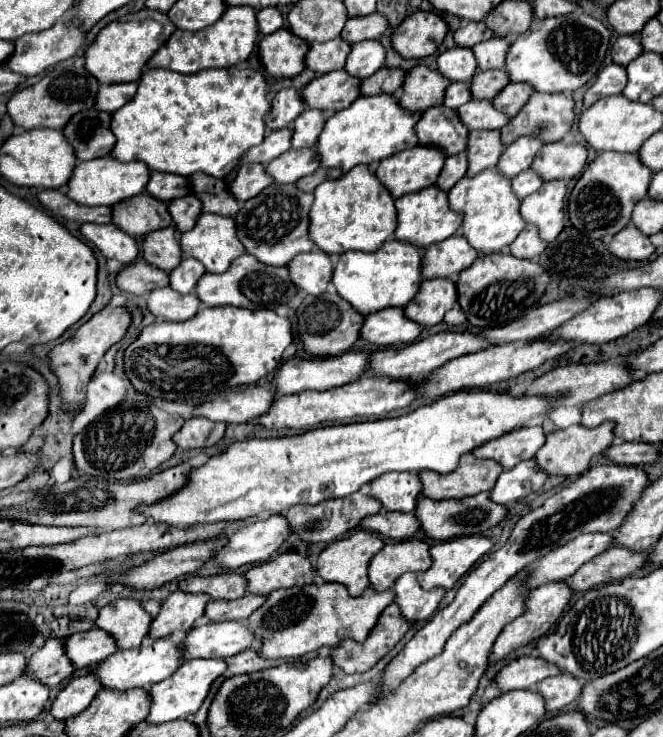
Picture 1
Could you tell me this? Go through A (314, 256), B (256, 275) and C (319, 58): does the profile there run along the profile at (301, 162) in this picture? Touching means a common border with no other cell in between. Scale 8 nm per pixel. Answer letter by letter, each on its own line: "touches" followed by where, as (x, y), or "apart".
A: apart
B: apart
C: apart

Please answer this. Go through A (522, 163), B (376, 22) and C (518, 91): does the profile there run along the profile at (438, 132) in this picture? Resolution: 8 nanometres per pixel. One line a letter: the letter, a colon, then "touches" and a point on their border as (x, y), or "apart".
A: apart
B: apart
C: apart

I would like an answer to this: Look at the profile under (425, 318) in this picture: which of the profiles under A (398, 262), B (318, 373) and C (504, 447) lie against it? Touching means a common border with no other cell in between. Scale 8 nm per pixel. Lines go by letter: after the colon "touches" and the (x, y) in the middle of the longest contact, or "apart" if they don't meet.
A: touches (415, 295)
B: apart
C: apart

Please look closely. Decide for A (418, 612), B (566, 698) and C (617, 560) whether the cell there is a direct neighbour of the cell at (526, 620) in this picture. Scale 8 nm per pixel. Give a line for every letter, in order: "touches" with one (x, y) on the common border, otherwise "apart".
A: apart
B: apart
C: touches (568, 586)

